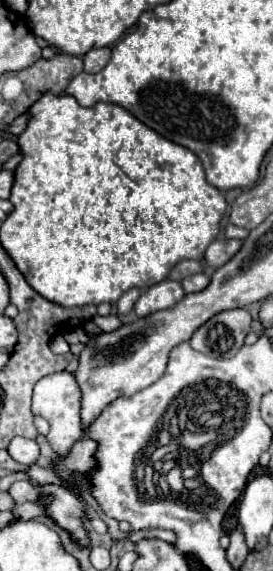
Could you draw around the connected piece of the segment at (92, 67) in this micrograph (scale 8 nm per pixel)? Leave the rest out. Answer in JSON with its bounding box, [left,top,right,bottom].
[83,47,111,73]

